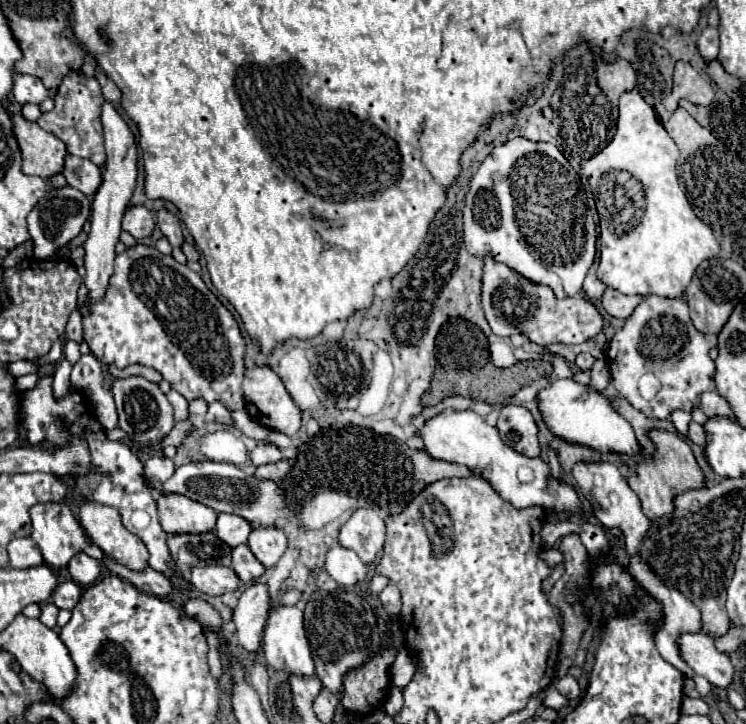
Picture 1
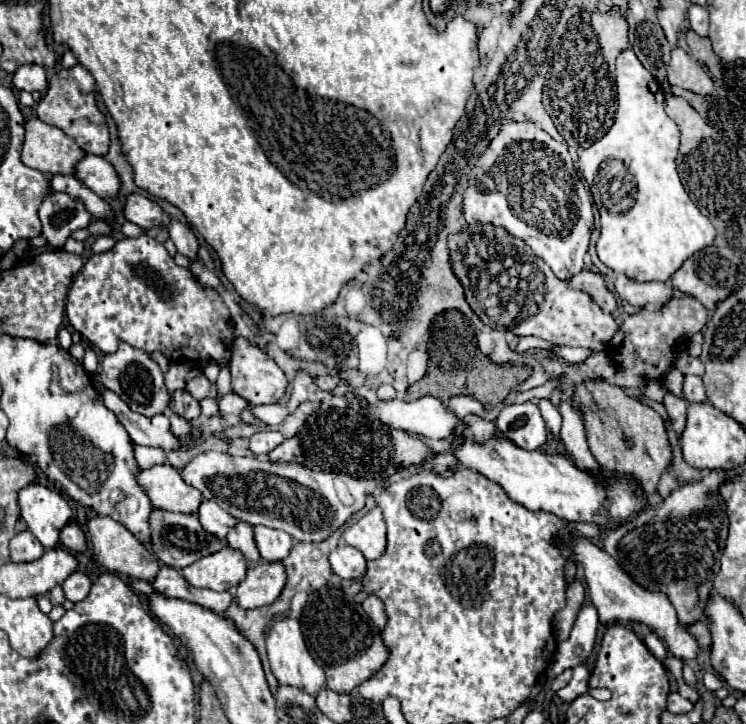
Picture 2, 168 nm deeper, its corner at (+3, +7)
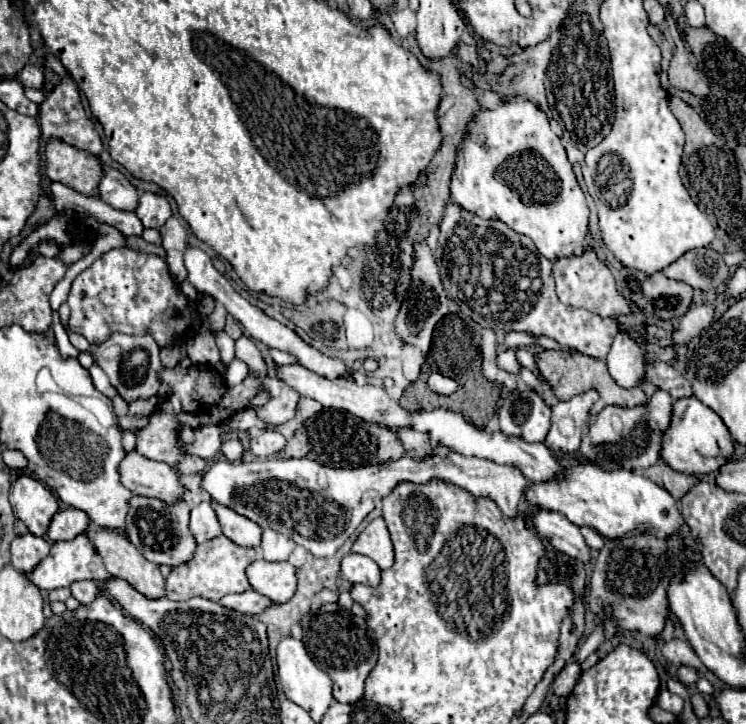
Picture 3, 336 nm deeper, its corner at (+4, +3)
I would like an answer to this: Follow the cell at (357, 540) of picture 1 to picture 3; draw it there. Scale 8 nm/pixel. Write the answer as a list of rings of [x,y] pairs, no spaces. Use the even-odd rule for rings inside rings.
[[[376,517],[356,539],[352,545],[354,553],[366,555],[378,563],[380,569],[390,569],[394,565],[394,549],[390,541],[390,533],[382,517]]]

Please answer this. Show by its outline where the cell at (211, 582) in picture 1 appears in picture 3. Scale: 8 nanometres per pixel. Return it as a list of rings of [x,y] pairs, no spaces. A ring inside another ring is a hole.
[[[218,535],[202,545],[198,545],[194,557],[186,565],[178,565],[166,579],[166,597],[172,601],[186,601],[190,597],[206,597],[210,601],[220,601],[230,593],[244,593],[250,589],[246,579],[246,567],[256,559],[256,549],[246,549],[234,545],[226,535]]]

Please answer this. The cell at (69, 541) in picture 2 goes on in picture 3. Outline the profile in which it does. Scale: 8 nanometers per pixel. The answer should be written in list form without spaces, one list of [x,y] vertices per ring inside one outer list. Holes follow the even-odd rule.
[[[66,507],[66,509],[60,509],[52,517],[46,535],[52,541],[68,541],[68,539],[74,539],[76,535],[84,533],[88,527],[88,521],[90,519],[84,511],[74,509],[74,507]]]

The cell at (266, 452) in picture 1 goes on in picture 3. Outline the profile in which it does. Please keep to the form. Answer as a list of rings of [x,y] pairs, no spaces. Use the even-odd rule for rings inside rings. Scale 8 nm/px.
[[[262,431],[260,435],[256,435],[256,437],[250,439],[252,453],[256,453],[260,457],[276,455],[276,453],[280,453],[284,449],[284,445],[286,445],[286,439],[278,431]]]

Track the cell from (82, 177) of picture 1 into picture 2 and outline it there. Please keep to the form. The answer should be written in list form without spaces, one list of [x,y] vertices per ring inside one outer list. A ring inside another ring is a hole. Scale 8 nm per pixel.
[[[89,153],[83,155],[83,159],[75,165],[75,179],[79,179],[99,197],[117,197],[119,177],[105,157]]]

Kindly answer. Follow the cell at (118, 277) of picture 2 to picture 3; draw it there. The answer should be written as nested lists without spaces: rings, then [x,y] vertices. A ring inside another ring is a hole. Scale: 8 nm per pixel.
[[[128,247],[112,249],[104,253],[100,259],[96,259],[88,269],[84,269],[72,283],[72,289],[68,293],[68,307],[70,307],[70,319],[68,329],[72,333],[80,333],[88,339],[88,343],[102,343],[108,339],[110,333],[130,333],[130,335],[144,335],[150,333],[160,347],[168,345],[176,337],[186,337],[192,333],[192,307],[188,303],[188,297],[178,289],[174,277],[170,275],[170,269],[166,261],[162,261],[156,255],[132,251]]]

